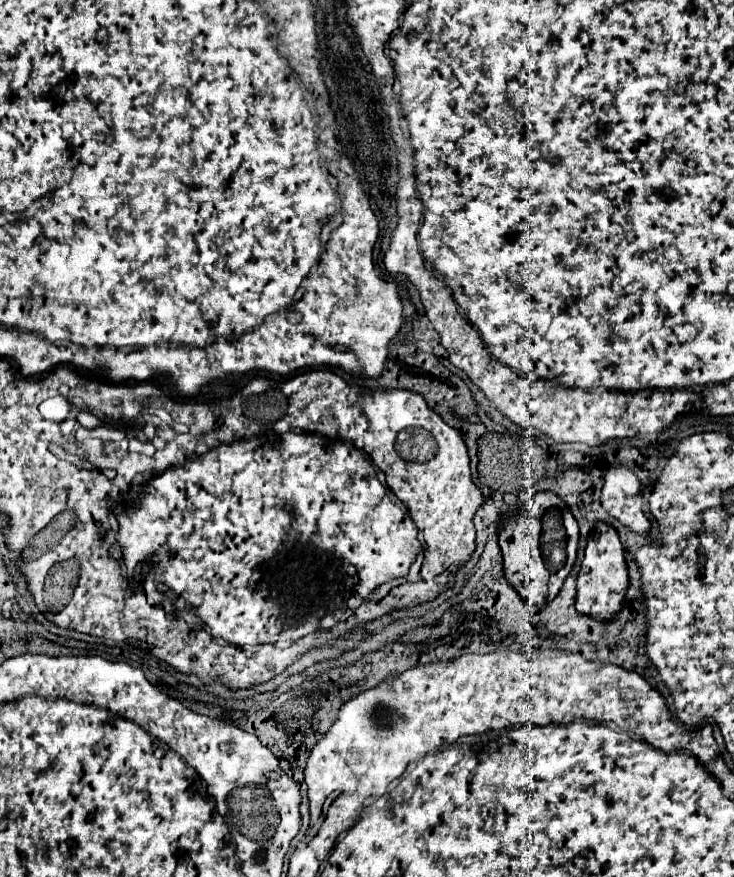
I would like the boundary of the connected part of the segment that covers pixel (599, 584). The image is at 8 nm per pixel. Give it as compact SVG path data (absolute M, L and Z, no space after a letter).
M596 522L588 536L588 544L584 550L584 560L578 572L578 596L576 596L576 610L580 614L590 614L594 618L610 620L624 604L624 594L628 588L628 572L624 562L624 548L618 540L618 532L606 524Z

